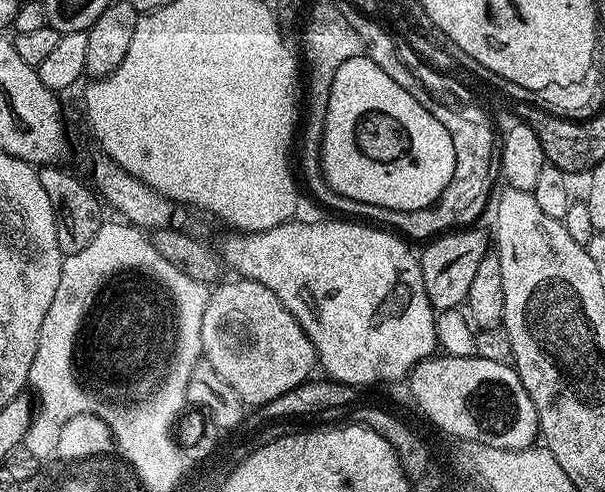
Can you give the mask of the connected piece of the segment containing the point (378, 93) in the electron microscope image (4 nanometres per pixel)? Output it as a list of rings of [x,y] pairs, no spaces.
[[[350,58],[337,68],[325,112],[321,169],[338,194],[390,210],[420,210],[438,202],[454,167],[449,132],[371,58]]]

